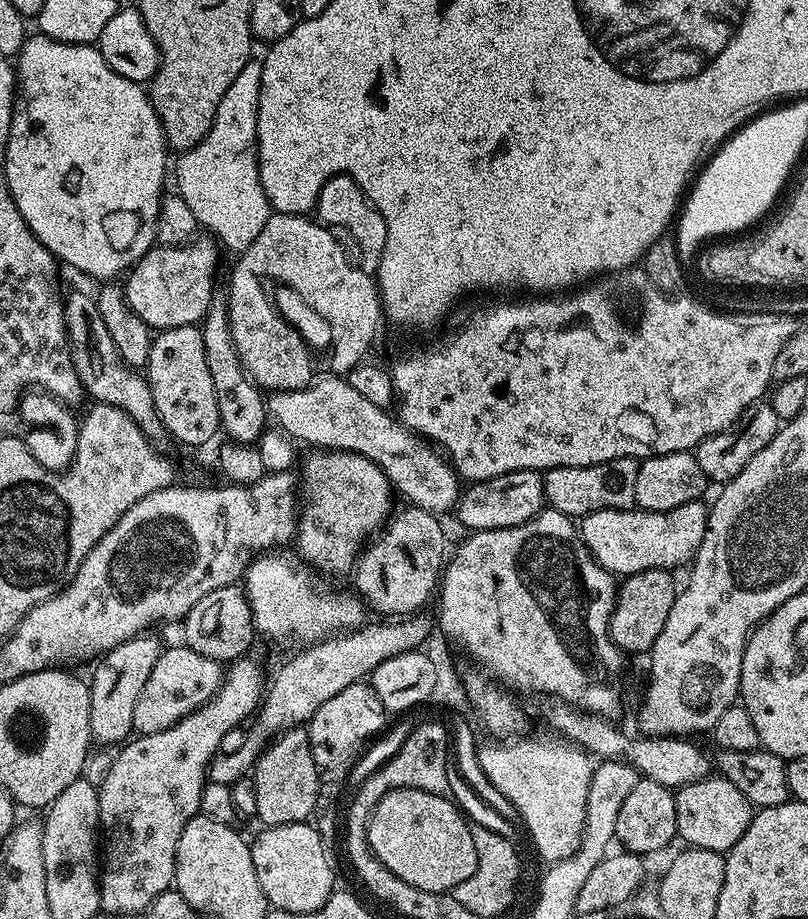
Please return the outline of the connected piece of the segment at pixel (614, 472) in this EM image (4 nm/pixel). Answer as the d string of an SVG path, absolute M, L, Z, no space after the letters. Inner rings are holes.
M635 456L614 458L594 466L562 466L543 473L544 499L547 507L573 518L583 518L592 512L613 508L626 511L636 508L634 485L638 479L640 460Z

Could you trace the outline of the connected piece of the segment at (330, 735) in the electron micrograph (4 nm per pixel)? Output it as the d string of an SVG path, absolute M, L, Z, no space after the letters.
M361 682L346 686L346 690L341 690L340 693L334 694L334 698L322 702L322 706L314 710L312 719L306 725L316 767L327 770L327 768L336 768L347 760L347 764L355 761L365 745L385 731L388 719L390 720L389 713L382 706L371 683Z

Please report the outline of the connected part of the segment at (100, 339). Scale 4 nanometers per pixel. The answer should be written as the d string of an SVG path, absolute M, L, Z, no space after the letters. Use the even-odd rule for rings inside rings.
M72 292L69 296L67 293L64 300L64 325L68 327L68 349L85 393L89 397L93 396L91 399L95 403L109 404L130 414L130 418L134 418L149 440L160 442L160 439L165 439L166 433L158 418L154 394L150 394L148 381L118 354L118 346L114 346L114 338L110 338L106 322L102 322L102 314L95 299L84 292Z

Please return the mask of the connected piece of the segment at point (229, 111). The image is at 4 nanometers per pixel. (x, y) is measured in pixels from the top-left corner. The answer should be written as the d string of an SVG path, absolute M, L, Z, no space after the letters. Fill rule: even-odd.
M253 58L246 62L246 66L242 66L242 70L238 70L238 78L234 78L234 82L230 82L230 86L226 90L226 94L222 94L222 102L218 102L218 114L214 114L214 122L210 126L210 130L206 134L206 138L202 138L202 142L198 142L198 146L194 146L189 152L179 153L178 159L174 164L174 176L176 172L176 188L175 191L182 198L182 202L186 202L186 206L190 206L190 211L194 214L197 225L201 229L204 228L205 233L211 234L221 245L224 244L232 251L232 254L245 252L250 246L250 242L254 242L254 238L258 238L258 234L262 234L262 226L266 226L269 216L273 215L272 207L268 204L266 194L262 190L262 182L258 174L258 158L256 157L256 127L258 126L258 94L260 93L260 79L262 78L262 63L259 59Z

